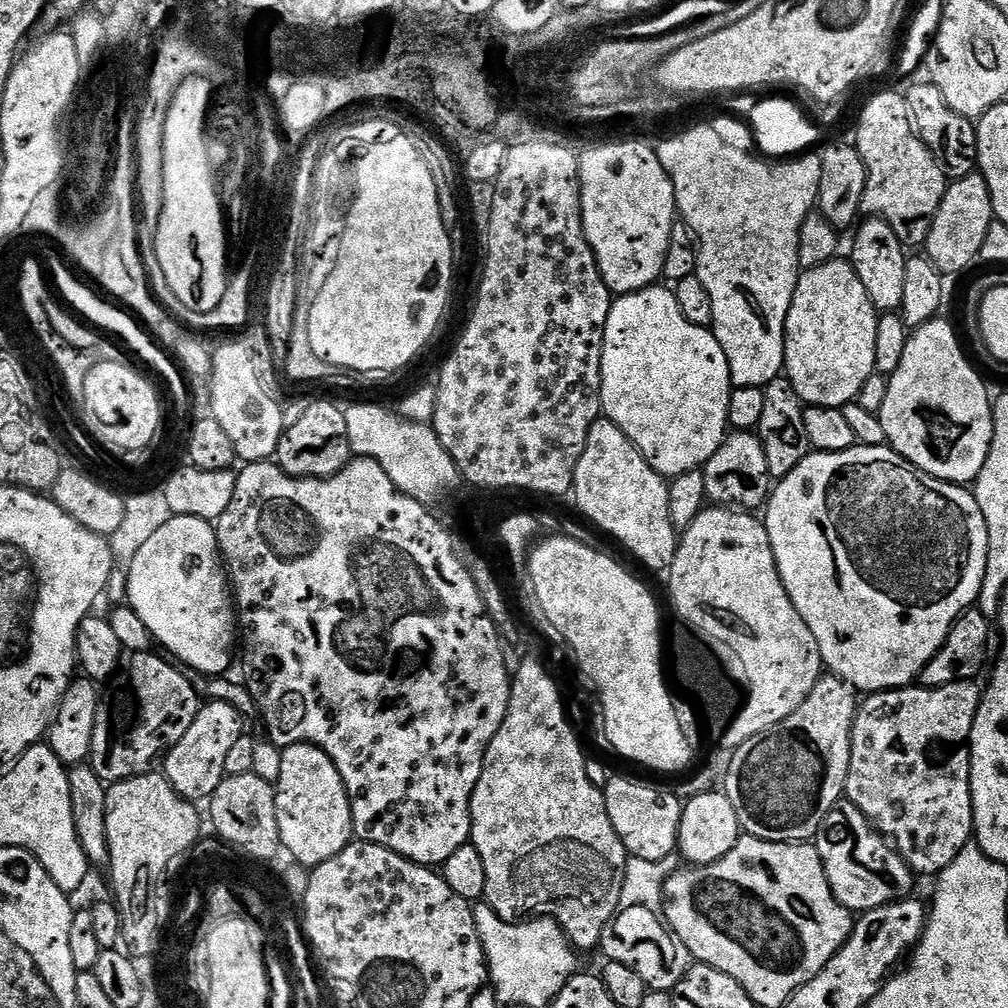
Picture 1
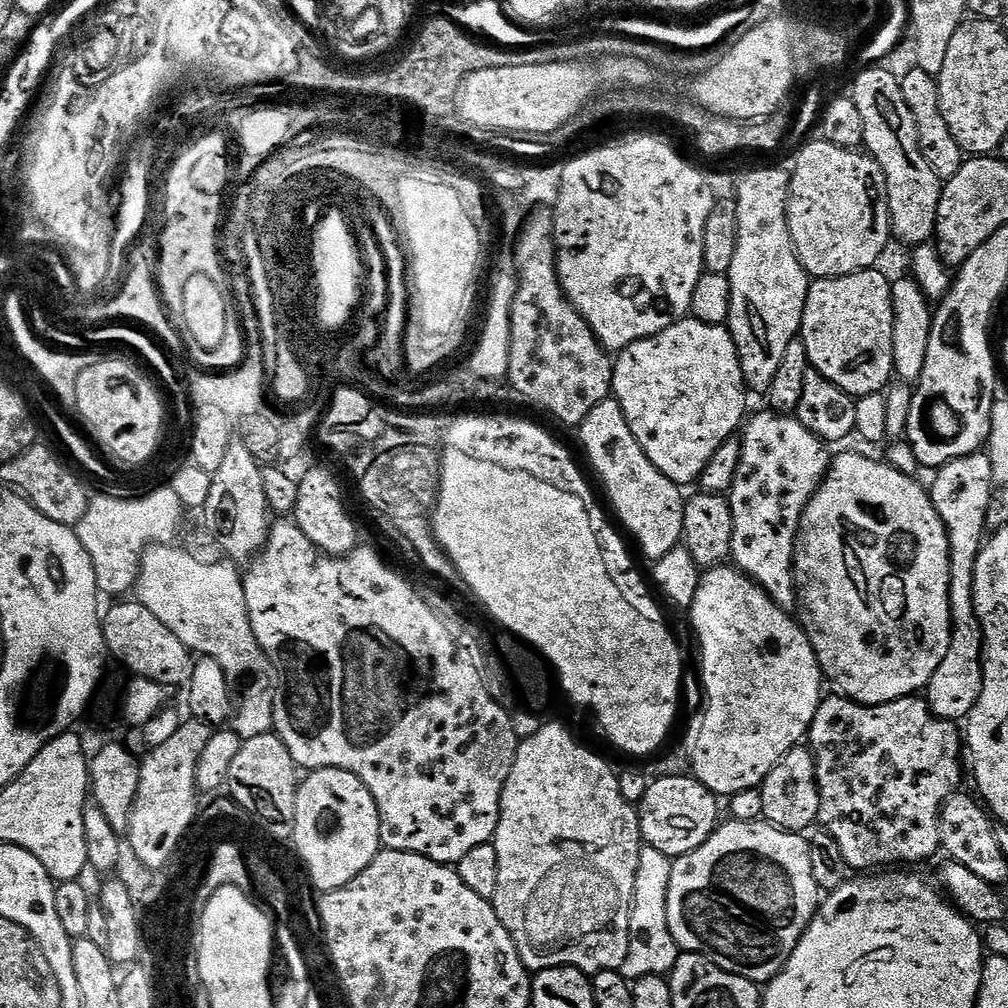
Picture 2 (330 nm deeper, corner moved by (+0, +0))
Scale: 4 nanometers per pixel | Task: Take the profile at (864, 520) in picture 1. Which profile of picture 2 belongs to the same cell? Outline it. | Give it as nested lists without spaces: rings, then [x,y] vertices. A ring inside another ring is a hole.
[[[844,452],[831,461],[828,472],[820,489],[810,498],[806,510],[800,519],[800,535],[796,537],[796,570],[794,584],[798,589],[798,600],[808,607],[808,616],[812,624],[820,632],[812,632],[810,639],[812,649],[820,659],[821,673],[829,681],[837,684],[839,691],[857,704],[885,704],[891,700],[900,700],[910,696],[927,685],[931,676],[938,670],[942,659],[941,653],[936,653],[936,643],[940,640],[940,627],[944,620],[936,612],[951,613],[949,596],[952,590],[952,575],[950,574],[950,546],[948,545],[949,525],[938,518],[938,510],[934,510],[929,489],[919,484],[916,476],[907,476],[894,470],[883,459],[871,460],[860,452]]]

